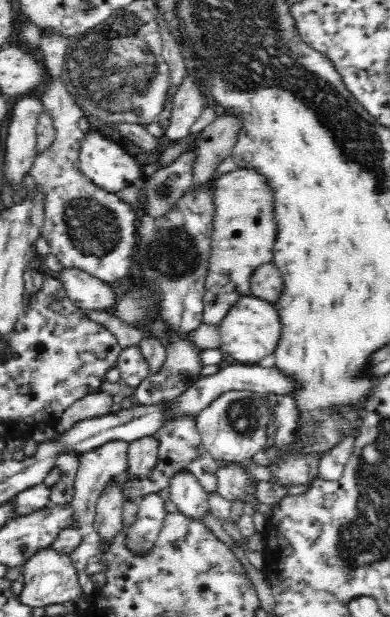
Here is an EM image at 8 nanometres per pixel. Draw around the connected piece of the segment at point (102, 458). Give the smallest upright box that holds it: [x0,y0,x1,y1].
[71,441,128,535]

